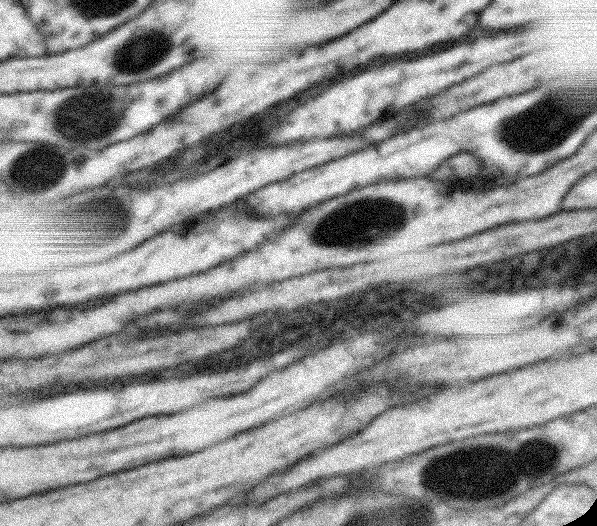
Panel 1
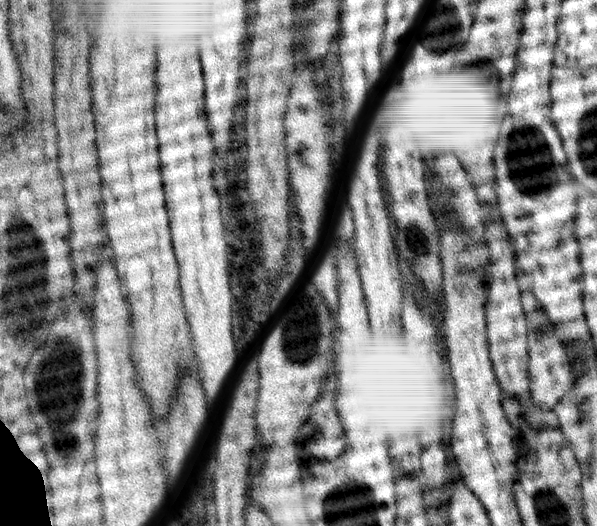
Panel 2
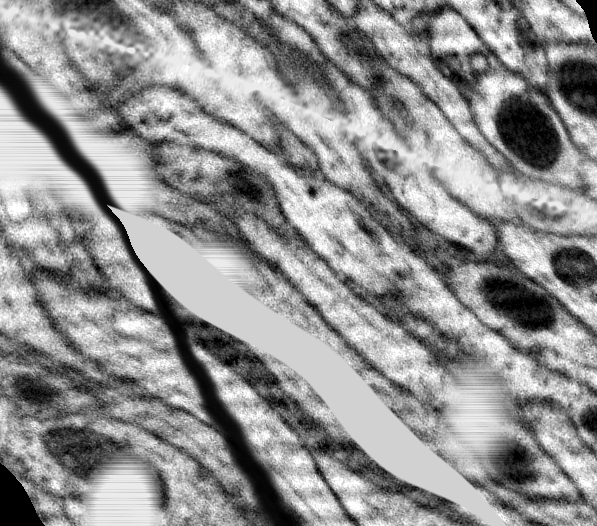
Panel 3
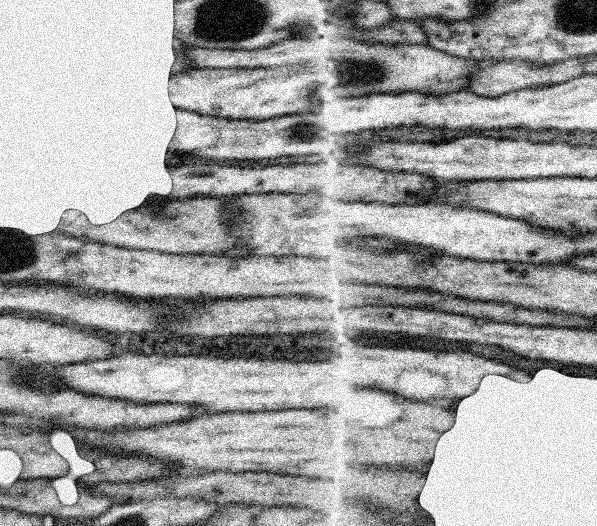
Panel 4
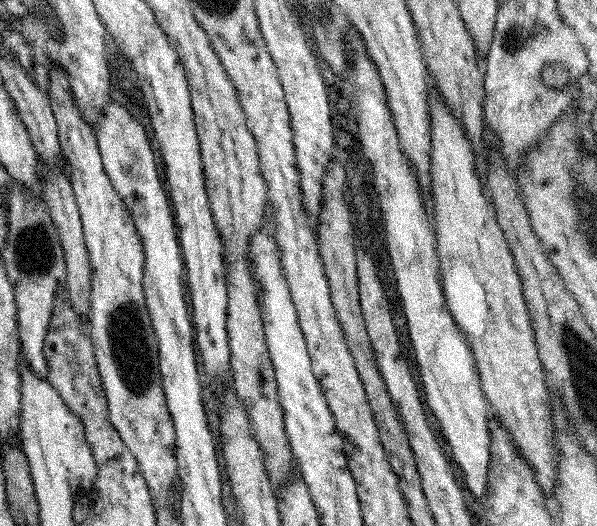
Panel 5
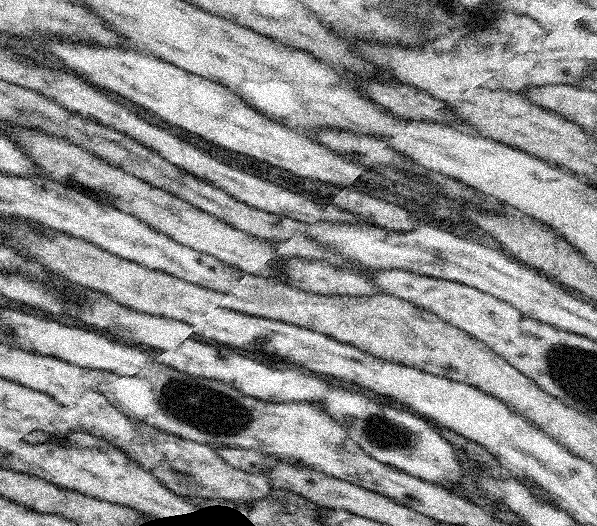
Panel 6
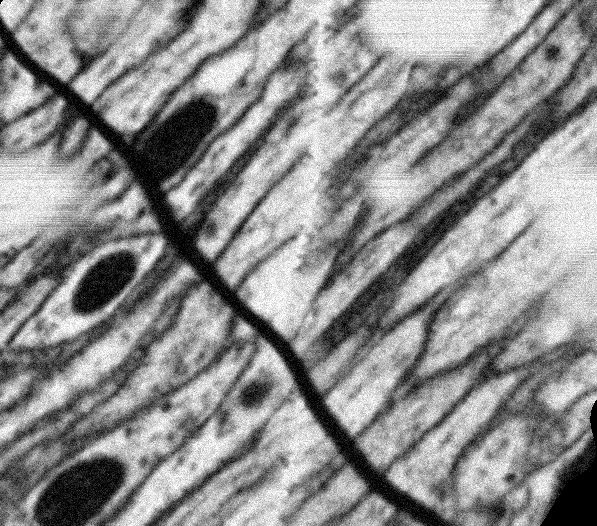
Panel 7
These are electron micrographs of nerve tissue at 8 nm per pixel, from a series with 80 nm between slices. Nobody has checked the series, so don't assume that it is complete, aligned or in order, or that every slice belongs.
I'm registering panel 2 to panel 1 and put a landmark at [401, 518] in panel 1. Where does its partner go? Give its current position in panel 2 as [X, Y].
[33, 296]

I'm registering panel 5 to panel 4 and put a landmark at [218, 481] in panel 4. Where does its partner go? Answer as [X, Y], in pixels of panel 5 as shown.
[484, 140]

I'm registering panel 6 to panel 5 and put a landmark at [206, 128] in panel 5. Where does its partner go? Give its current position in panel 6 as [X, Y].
[433, 362]

